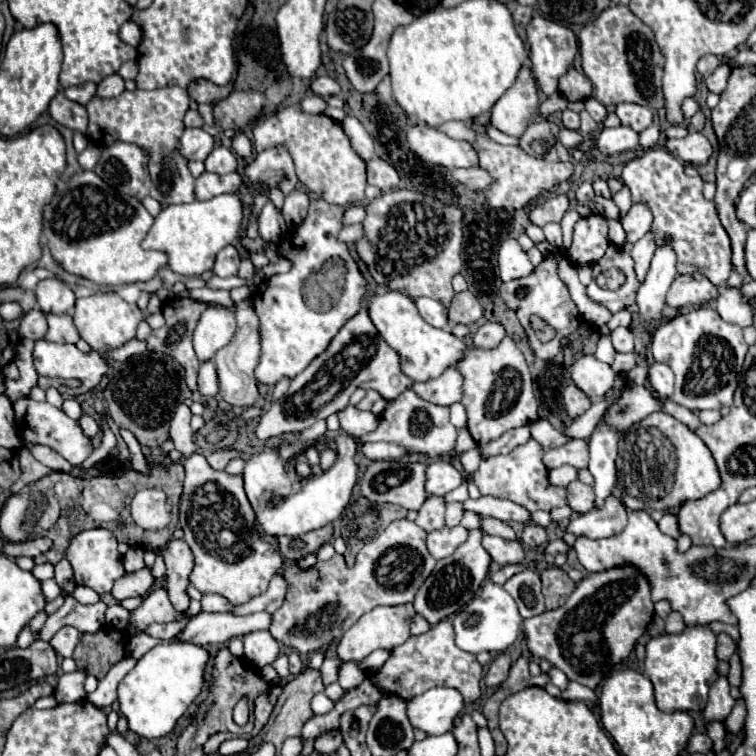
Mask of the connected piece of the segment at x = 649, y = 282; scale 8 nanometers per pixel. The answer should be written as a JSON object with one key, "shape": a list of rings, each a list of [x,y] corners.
{"shape":[[[664,244],[662,248],[656,248],[648,276],[636,296],[640,328],[648,330],[660,318],[660,312],[666,304],[664,302],[666,292],[674,282],[674,278],[676,278],[676,256],[674,250],[668,244]]]}

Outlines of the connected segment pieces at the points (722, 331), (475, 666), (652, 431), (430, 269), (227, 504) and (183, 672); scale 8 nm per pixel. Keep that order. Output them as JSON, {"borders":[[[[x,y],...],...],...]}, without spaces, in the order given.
{"borders":[[[[702,306],[660,324],[652,334],[650,350],[652,358],[656,362],[668,364],[676,376],[676,388],[670,396],[672,402],[692,412],[708,408],[720,410],[722,406],[732,404],[732,394],[738,384],[738,374],[742,370],[748,344],[742,338],[742,328],[738,328],[736,324],[726,324],[714,308]]],[[[450,620],[434,624],[422,636],[410,636],[402,646],[394,648],[388,662],[374,674],[374,680],[378,680],[378,686],[384,692],[398,692],[404,700],[410,700],[410,696],[418,696],[434,686],[456,688],[462,698],[468,694],[474,694],[474,700],[480,698],[480,664],[474,654],[462,652],[454,644],[454,628]]],[[[658,410],[644,420],[630,426],[628,432],[622,434],[618,442],[618,480],[622,484],[622,502],[630,510],[678,510],[686,500],[696,500],[706,496],[708,492],[714,492],[720,488],[720,474],[716,468],[716,462],[712,458],[712,452],[706,448],[702,438],[686,428],[680,420],[666,414],[664,410]]],[[[412,190],[386,192],[366,204],[366,218],[362,222],[364,236],[356,242],[356,254],[366,264],[368,272],[376,280],[376,284],[386,286],[390,290],[404,292],[410,298],[428,296],[428,298],[440,300],[444,306],[448,306],[454,296],[452,276],[458,274],[462,268],[460,220],[462,220],[462,212],[458,212],[458,208],[438,204],[438,200],[432,196],[422,196],[420,192],[412,192]]],[[[198,452],[188,456],[182,464],[186,480],[180,498],[180,526],[196,558],[190,582],[202,594],[224,596],[232,606],[246,604],[254,596],[266,592],[268,582],[282,566],[282,556],[272,544],[260,540],[254,528],[254,512],[244,494],[242,476],[212,470]]],[[[162,642],[138,658],[136,666],[118,684],[120,712],[126,716],[130,732],[148,740],[170,734],[178,718],[202,692],[206,660],[208,652],[202,646],[186,642]]]]}

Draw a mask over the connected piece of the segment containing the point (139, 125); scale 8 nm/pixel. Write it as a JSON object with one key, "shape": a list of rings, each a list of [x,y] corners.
{"shape":[[[166,86],[166,88],[158,88],[158,90],[152,90],[152,92],[146,92],[146,90],[134,90],[134,92],[122,92],[120,96],[116,98],[110,98],[110,100],[104,100],[104,98],[98,98],[94,96],[88,104],[86,104],[86,110],[88,110],[88,116],[90,116],[90,124],[88,124],[88,138],[96,144],[102,142],[114,142],[116,138],[118,140],[126,140],[126,142],[134,142],[134,136],[142,136],[140,140],[140,146],[146,148],[146,152],[150,152],[150,178],[152,178],[152,186],[150,186],[150,196],[154,200],[160,202],[162,208],[166,206],[172,206],[172,204],[184,204],[184,202],[194,202],[196,196],[194,196],[194,178],[190,176],[190,170],[186,166],[186,160],[180,156],[178,152],[178,136],[182,134],[184,130],[184,124],[182,124],[182,116],[186,114],[188,110],[188,92],[184,88],[178,88],[178,86]]]}

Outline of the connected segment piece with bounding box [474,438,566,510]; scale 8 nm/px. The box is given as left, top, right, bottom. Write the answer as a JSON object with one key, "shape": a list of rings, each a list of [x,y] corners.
{"shape":[[[530,438],[526,444],[514,448],[510,454],[498,454],[484,458],[478,472],[474,474],[474,484],[482,490],[484,496],[506,498],[524,506],[526,510],[552,510],[566,504],[566,490],[548,484],[548,468],[542,462],[542,446]]]}

